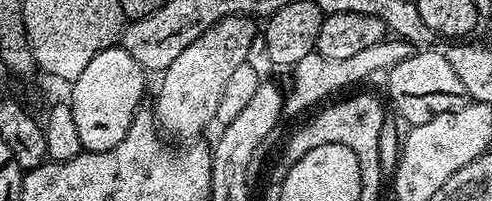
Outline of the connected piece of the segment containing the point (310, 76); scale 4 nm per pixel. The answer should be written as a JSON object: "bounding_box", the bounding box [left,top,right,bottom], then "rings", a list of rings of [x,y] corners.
{"bounding_box":[284,36,413,115],"rings":[[[388,36],[383,41],[356,52],[354,56],[348,56],[346,60],[325,60],[325,56],[316,53],[304,56],[302,60],[297,60],[297,64],[290,71],[291,91],[288,89],[285,94],[284,115],[299,114],[307,109],[310,111],[343,92],[338,90],[343,90],[346,86],[355,86],[358,82],[373,77],[374,74],[382,75],[397,64],[401,64],[401,60],[409,60],[411,53],[413,47],[410,42],[405,41],[404,38]]]}

